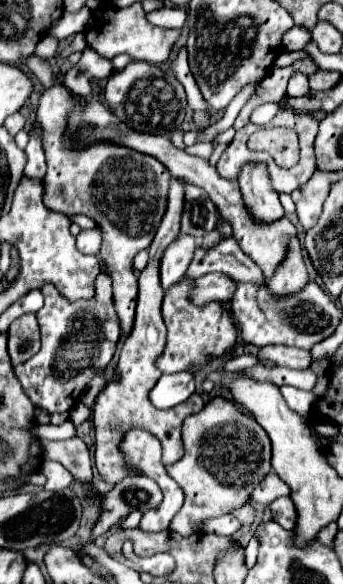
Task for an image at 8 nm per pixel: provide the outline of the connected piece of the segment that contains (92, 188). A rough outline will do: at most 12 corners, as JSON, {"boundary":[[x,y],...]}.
{"boundary":[[44,90],[44,204],[102,230],[122,334],[134,256],[166,212],[170,174],[112,142],[66,148],[76,94]]}

